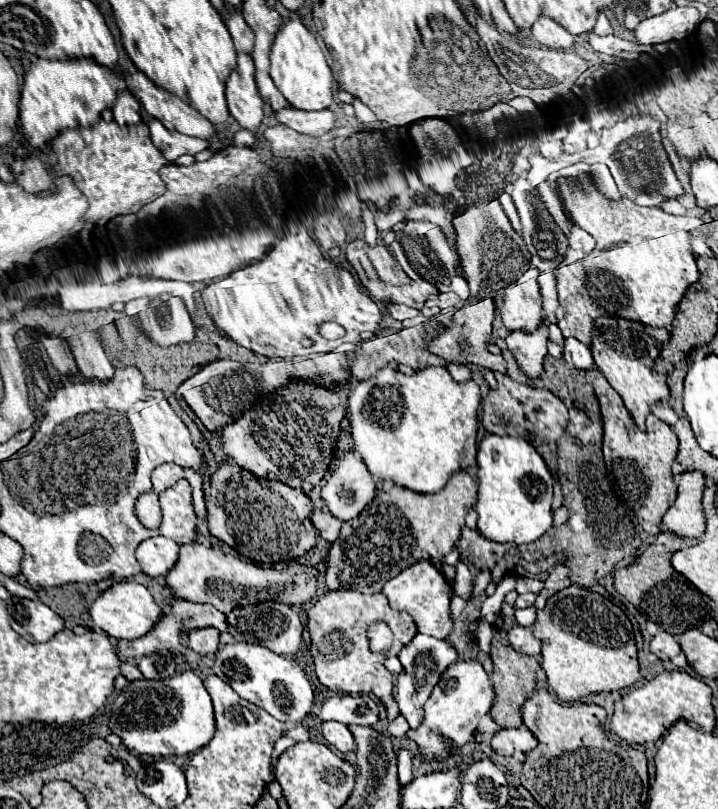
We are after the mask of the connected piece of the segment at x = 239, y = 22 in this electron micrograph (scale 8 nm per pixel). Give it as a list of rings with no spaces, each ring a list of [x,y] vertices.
[[[228,8],[224,14],[224,22],[232,34],[236,52],[246,52],[250,54],[254,48],[254,32],[250,30],[250,26],[246,24],[246,20],[242,18],[242,14],[236,8]]]

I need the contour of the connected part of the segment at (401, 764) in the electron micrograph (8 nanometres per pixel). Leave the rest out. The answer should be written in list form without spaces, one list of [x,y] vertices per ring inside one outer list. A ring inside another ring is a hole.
[[[400,750],[400,754],[398,754],[398,778],[400,778],[402,786],[410,784],[412,778],[414,778],[412,760],[410,760],[410,754],[406,750]]]

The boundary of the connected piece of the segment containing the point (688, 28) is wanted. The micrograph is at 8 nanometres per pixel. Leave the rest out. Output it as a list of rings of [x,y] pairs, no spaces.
[[[692,6],[670,8],[664,14],[646,18],[634,30],[640,44],[660,44],[670,40],[682,40],[692,34],[700,24],[700,12]]]

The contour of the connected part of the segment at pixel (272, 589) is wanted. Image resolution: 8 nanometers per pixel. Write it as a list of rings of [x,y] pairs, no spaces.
[[[198,542],[180,546],[178,560],[166,576],[166,584],[174,590],[174,596],[190,602],[208,602],[224,614],[238,606],[250,606],[266,600],[302,606],[316,596],[316,582],[318,570],[314,566],[294,562],[280,570],[266,568],[238,558],[238,554],[228,546],[204,546]]]

